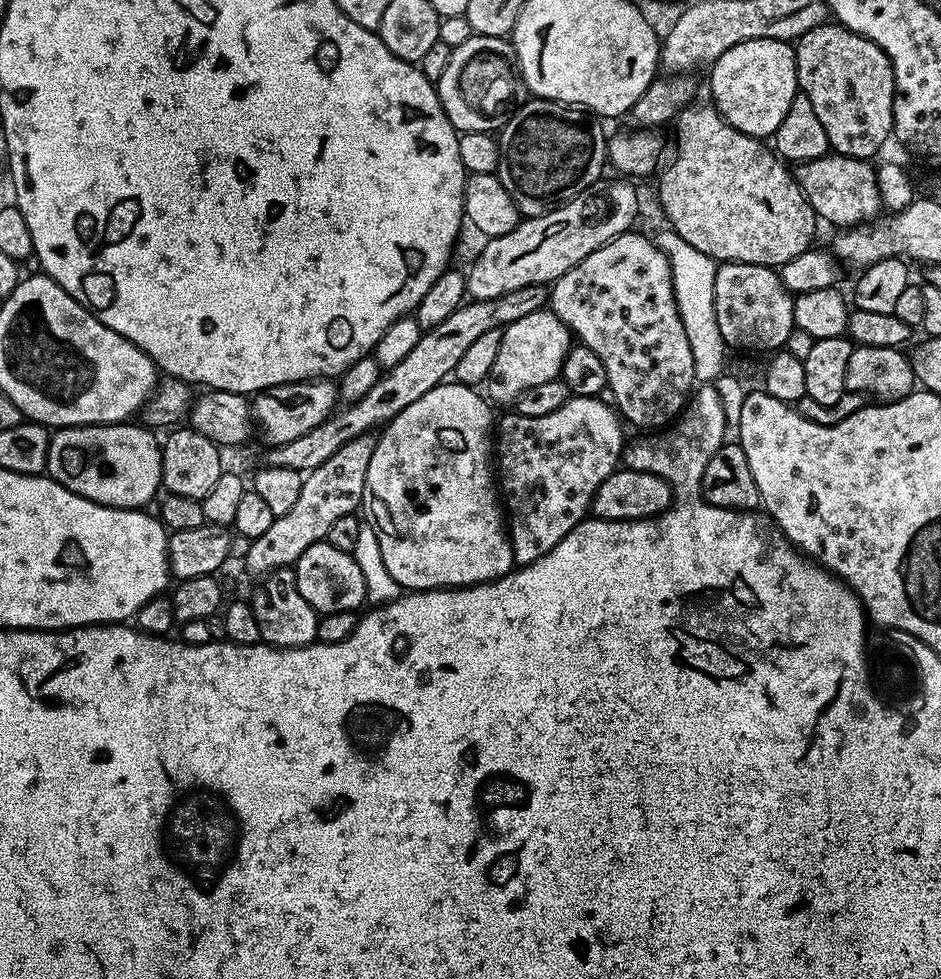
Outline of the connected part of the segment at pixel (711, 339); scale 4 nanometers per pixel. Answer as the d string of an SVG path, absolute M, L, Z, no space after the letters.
M665 230L658 236L660 249L672 267L674 298L682 326L686 326L686 338L690 338L690 354L694 354L694 370L697 381L715 382L725 371L724 352L726 345L722 330L718 330L718 318L714 314L714 274L717 261L711 260L702 250L694 250L677 232Z

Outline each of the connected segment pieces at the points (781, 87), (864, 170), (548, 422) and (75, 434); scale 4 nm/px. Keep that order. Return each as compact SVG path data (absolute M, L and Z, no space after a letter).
M750 40L738 42L710 65L712 71L711 103L731 128L757 138L775 137L790 102L798 91L796 50L786 41Z
M829 154L795 165L794 175L817 217L821 221L829 220L830 223L837 224L837 229L843 230L863 226L881 215L880 181L877 169L870 165L868 160Z
M577 396L570 398L563 406L551 414L540 416L522 415L517 412L510 412L500 422L496 432L496 440L500 442L498 446L498 480L500 483L500 494L504 503L506 516L510 518L510 526L508 526L509 540L512 541L512 558L513 563L519 567L524 567L530 562L537 561L543 554L548 553L561 541L562 538L570 532L581 520L587 517L591 509L591 502L597 487L609 477L609 474L617 471L621 463L621 456L626 443L626 435L620 429L622 425L621 417L618 415L615 407L611 403L603 404L603 399L593 398L590 396Z
M136 422L59 429L48 445L47 475L74 494L102 506L143 509L148 506L144 504L157 499L156 491L162 488L162 444L151 435L155 436Z

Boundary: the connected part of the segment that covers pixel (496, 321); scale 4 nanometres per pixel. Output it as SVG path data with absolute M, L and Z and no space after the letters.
M543 284L538 286L522 286L522 290L514 290L510 294L502 294L493 300L475 300L461 304L446 322L438 322L438 326L427 329L421 335L418 346L398 362L398 366L387 369L374 382L373 388L369 390L361 400L353 400L347 406L341 407L339 411L323 420L310 434L302 434L302 438L294 438L294 442L278 444L267 449L263 463L267 466L286 466L286 470L298 470L302 474L312 472L334 450L342 450L346 442L352 438L358 438L362 434L372 432L375 424L387 425L410 402L418 402L422 394L434 390L439 384L445 383L455 373L458 361L466 349L471 346L482 334L499 328L503 330L510 322L518 322L518 318L526 318L526 314L534 314L541 311L549 303L550 292Z

